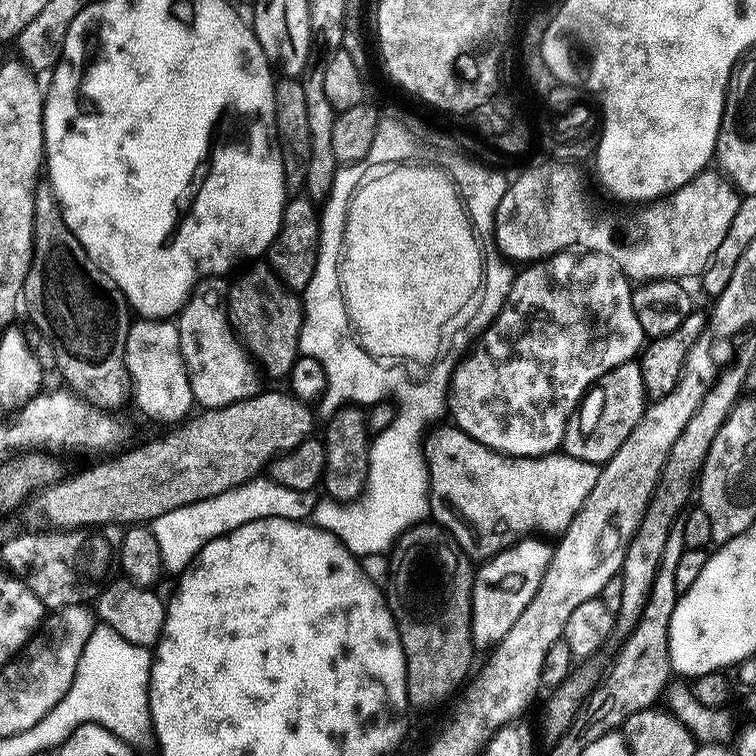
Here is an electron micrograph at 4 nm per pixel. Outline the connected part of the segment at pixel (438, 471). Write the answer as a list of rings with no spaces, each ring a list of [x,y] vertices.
[[[455,426],[438,429],[433,434],[432,441],[427,441],[426,444],[428,506],[431,519],[456,541],[457,548],[465,556],[476,562],[491,560],[492,557],[502,552],[502,534],[498,532],[498,526],[506,524],[510,518],[520,528],[534,524],[534,534],[543,534],[545,537],[554,535],[555,537],[557,534],[564,533],[570,526],[574,514],[578,514],[582,502],[586,502],[590,490],[594,490],[600,477],[601,465],[582,462],[578,458],[566,456],[563,451],[557,450],[547,456],[516,456],[516,490],[518,490],[516,496],[512,496],[512,492],[508,496],[500,496],[496,490],[486,490],[484,484],[478,486],[474,482],[476,462],[472,462],[472,458],[506,457],[508,455],[505,452],[496,452],[493,448],[487,448],[485,444],[479,444],[474,438],[470,438],[470,434],[466,434]]]

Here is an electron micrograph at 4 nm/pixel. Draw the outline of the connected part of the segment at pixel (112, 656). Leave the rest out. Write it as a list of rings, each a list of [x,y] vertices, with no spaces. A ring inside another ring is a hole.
[[[97,623],[90,634],[90,642],[82,650],[82,658],[78,658],[78,670],[74,674],[74,682],[67,694],[46,713],[41,720],[30,726],[34,748],[45,753],[65,744],[70,738],[68,728],[72,724],[80,724],[80,720],[97,720],[100,727],[117,735],[119,732],[147,732],[150,729],[150,713],[148,710],[148,678],[152,675],[154,656],[142,646],[134,646],[134,642],[126,642],[118,630],[108,624]]]

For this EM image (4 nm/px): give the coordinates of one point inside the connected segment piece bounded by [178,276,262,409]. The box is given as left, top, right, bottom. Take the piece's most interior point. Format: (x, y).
(224, 374)

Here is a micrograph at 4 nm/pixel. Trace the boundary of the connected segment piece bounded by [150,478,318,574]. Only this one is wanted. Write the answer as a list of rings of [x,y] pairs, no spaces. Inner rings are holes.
[[[257,478],[234,486],[222,494],[214,494],[214,498],[206,498],[190,506],[178,506],[178,510],[170,510],[154,518],[150,521],[150,527],[158,542],[158,551],[162,554],[165,573],[179,574],[191,564],[206,542],[230,530],[238,530],[238,526],[246,526],[246,522],[262,518],[307,521],[316,508],[317,499],[315,491],[291,489],[290,486],[282,486],[267,478]]]

